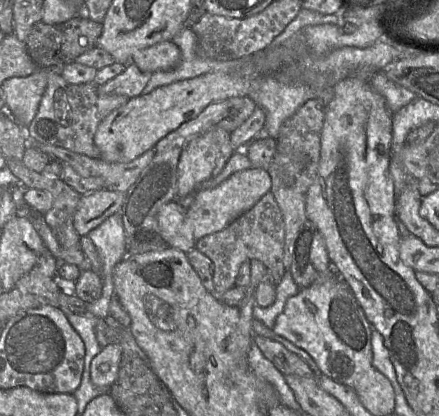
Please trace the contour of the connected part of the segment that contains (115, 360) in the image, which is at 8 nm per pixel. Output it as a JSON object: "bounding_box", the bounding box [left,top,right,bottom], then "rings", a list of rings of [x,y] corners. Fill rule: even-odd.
{"bounding_box":[91,343,123,389],"rings":[[[119,343],[103,347],[91,363],[92,383],[100,389],[110,389],[117,380],[122,356],[123,348]]]}

